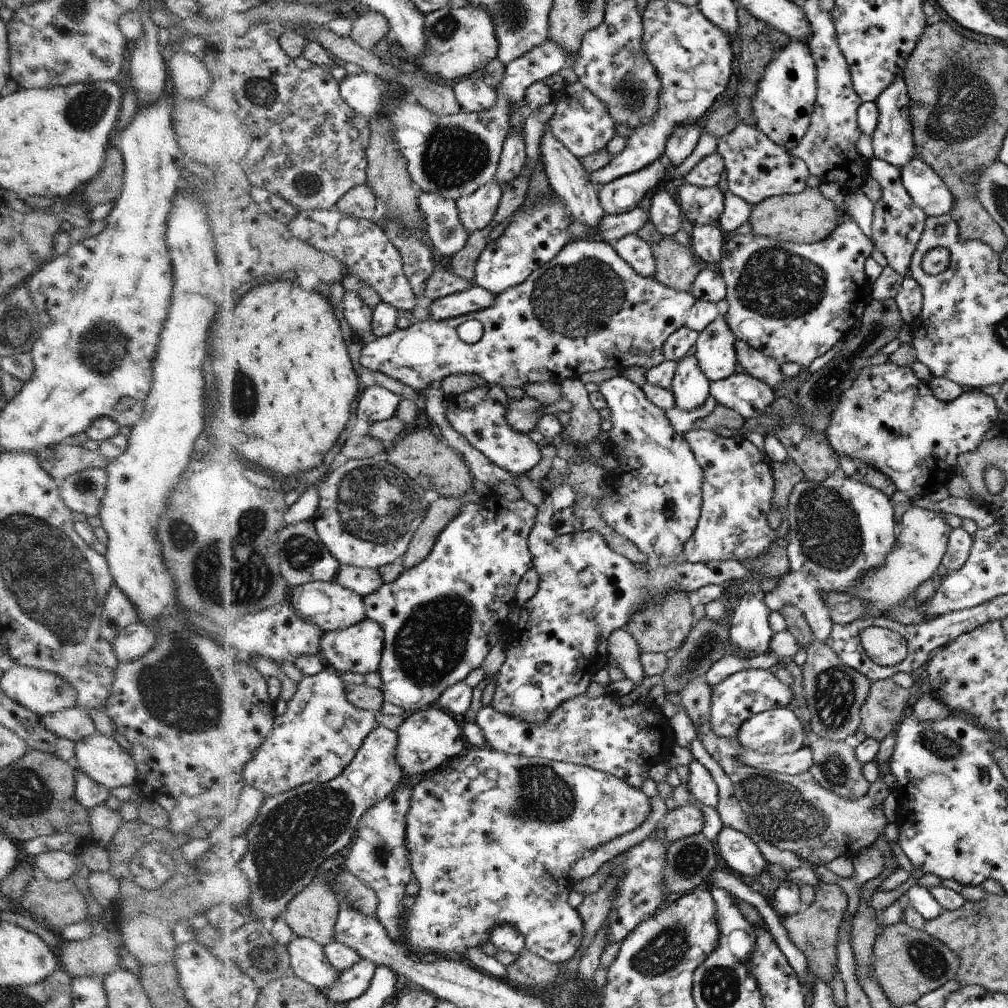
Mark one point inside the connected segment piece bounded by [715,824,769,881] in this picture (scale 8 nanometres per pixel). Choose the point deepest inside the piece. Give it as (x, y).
(741, 854)

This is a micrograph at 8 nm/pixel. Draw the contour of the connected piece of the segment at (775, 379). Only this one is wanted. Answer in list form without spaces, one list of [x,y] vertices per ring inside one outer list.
[[[737,339],[737,364],[739,369],[762,382],[770,385],[774,391],[776,386],[786,382],[786,376],[782,374],[780,365],[774,358],[762,354],[760,350],[752,348],[746,341]]]

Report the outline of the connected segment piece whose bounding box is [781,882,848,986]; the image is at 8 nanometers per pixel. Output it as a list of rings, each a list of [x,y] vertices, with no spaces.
[[[818,884],[818,892],[811,906],[804,906],[796,914],[781,919],[790,941],[795,944],[806,957],[812,980],[822,980],[824,984],[832,981],[838,973],[837,949],[839,947],[839,930],[844,922],[843,915],[848,904],[846,892],[838,884]]]

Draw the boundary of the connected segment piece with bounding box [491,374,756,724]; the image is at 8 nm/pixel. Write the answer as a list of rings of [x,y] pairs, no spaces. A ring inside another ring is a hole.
[[[621,374],[612,379],[603,381],[599,385],[599,391],[604,395],[606,400],[606,406],[611,412],[610,421],[612,422],[612,428],[607,432],[607,438],[604,443],[608,444],[607,454],[611,454],[620,464],[618,468],[614,469],[608,476],[606,476],[606,494],[602,496],[602,504],[598,504],[598,512],[602,512],[602,516],[605,517],[606,522],[614,530],[617,530],[622,536],[630,539],[641,549],[646,556],[648,556],[648,562],[646,564],[634,564],[630,562],[625,556],[614,556],[613,550],[602,550],[606,544],[604,540],[598,540],[598,534],[594,531],[576,531],[575,533],[568,533],[567,535],[559,534],[556,531],[556,526],[553,525],[554,515],[559,513],[564,508],[572,507],[572,504],[576,502],[576,490],[570,488],[568,484],[558,485],[550,494],[547,494],[543,500],[543,503],[537,507],[537,520],[534,522],[533,530],[529,535],[529,551],[533,557],[533,568],[538,572],[540,576],[540,584],[538,584],[538,592],[523,604],[520,608],[520,616],[518,622],[513,626],[513,631],[509,633],[509,638],[506,641],[506,658],[498,670],[499,680],[497,681],[497,689],[492,699],[492,706],[498,709],[498,712],[502,714],[508,714],[510,718],[518,718],[521,722],[544,722],[556,708],[560,708],[566,700],[578,698],[578,696],[586,695],[589,691],[590,684],[594,681],[593,676],[598,671],[605,670],[607,662],[610,662],[608,654],[608,637],[612,634],[613,630],[622,629],[630,620],[634,614],[638,614],[640,610],[644,610],[644,606],[648,602],[660,602],[670,588],[678,586],[682,588],[684,592],[697,592],[700,588],[706,585],[723,585],[728,586],[732,582],[748,582],[756,576],[752,570],[748,570],[744,564],[737,560],[712,560],[712,562],[690,562],[685,558],[685,544],[690,542],[690,539],[694,538],[694,531],[697,530],[698,523],[701,518],[701,508],[704,504],[704,496],[702,490],[702,480],[705,480],[705,472],[702,470],[701,464],[697,461],[697,457],[694,456],[690,445],[684,440],[684,435],[678,434],[674,430],[673,425],[670,424],[668,416],[666,416],[665,410],[658,408],[645,395],[643,388],[638,387],[634,382],[630,381]]]

